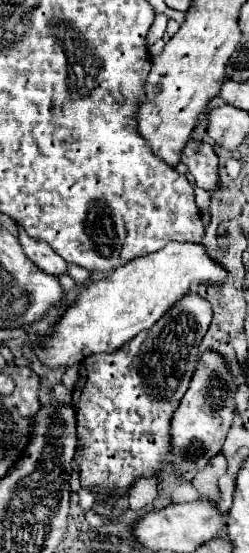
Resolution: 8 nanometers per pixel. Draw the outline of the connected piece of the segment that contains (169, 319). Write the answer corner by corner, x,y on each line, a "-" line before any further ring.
189,292
179,302
175,302
151,330
143,330
143,334
137,334
131,342
123,344
111,354
93,354
81,362
79,380
73,388
77,434
83,444
77,450
77,458
81,462
81,486
93,490
97,498
103,500
111,496
111,492
121,496
129,490
135,478
145,474
155,476
155,470
169,450
171,414
187,392
199,358
199,342
211,324
211,316
211,302
201,298
197,292

